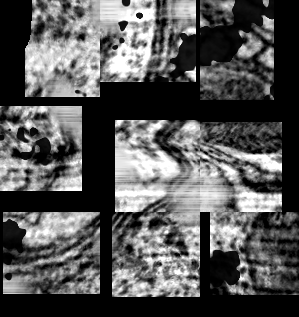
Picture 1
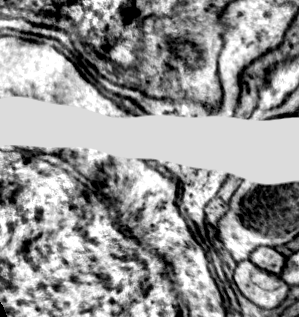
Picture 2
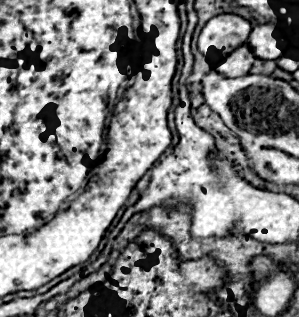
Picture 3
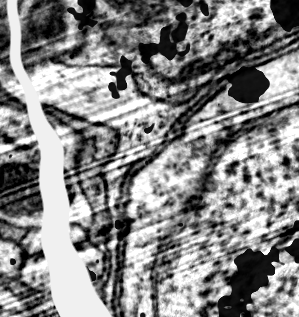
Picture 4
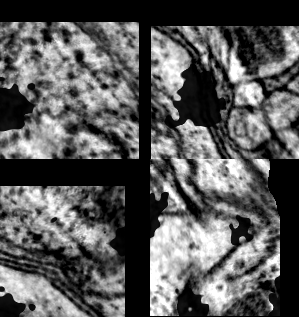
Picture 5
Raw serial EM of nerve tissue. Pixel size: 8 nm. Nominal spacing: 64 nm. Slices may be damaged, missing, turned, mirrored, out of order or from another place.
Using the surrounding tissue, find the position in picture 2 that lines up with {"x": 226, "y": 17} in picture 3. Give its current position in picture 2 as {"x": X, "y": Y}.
{"x": 272, "y": 305}

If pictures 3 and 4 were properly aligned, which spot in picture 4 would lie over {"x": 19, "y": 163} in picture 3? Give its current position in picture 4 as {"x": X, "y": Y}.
{"x": 297, "y": 171}

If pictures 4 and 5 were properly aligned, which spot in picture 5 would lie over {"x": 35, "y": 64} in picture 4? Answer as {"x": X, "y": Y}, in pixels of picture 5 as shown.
{"x": 237, "y": 210}

